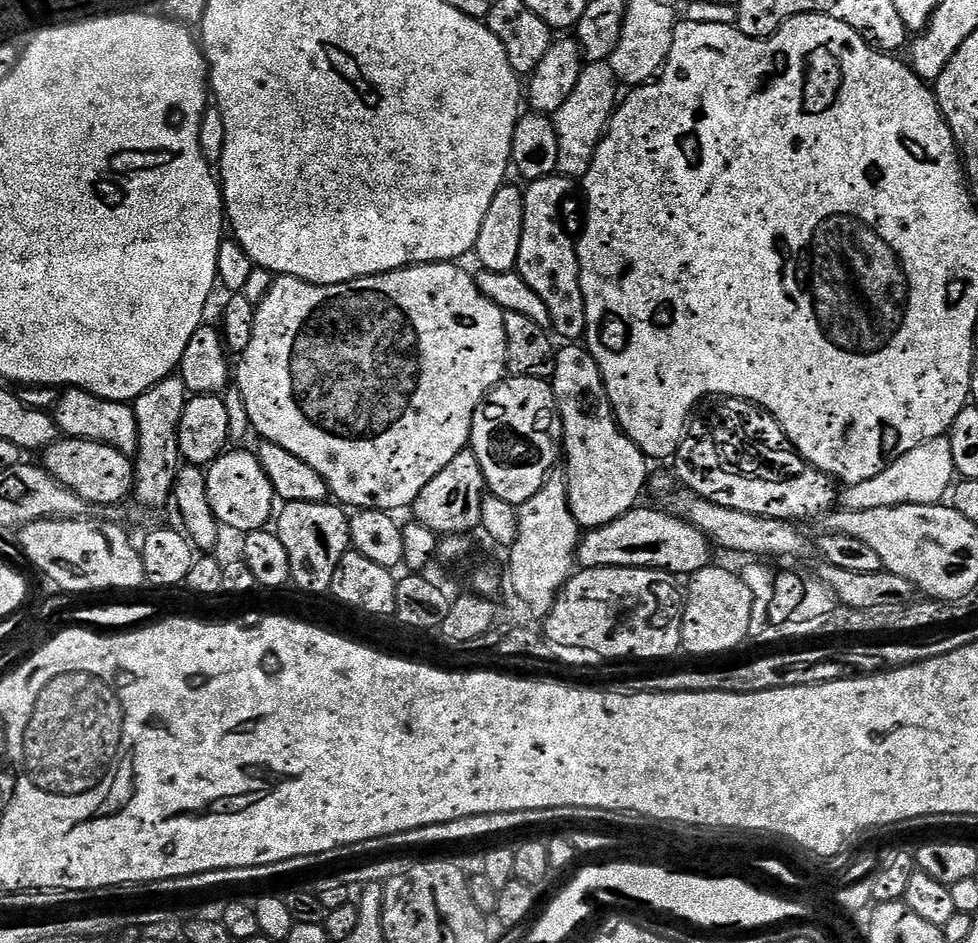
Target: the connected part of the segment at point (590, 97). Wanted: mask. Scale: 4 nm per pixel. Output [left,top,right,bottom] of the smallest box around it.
[554,62,618,178]

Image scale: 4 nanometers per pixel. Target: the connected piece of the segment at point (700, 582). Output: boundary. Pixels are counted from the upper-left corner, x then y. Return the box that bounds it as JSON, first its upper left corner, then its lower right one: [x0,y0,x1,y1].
[680,566,753,656]

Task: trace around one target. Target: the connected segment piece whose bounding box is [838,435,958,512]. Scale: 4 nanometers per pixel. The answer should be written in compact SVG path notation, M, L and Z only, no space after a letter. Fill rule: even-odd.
M942 435L930 442L922 442L922 446L914 446L914 450L888 464L882 474L845 487L839 493L838 500L844 508L855 512L903 504L939 504L949 495L957 476L951 439Z

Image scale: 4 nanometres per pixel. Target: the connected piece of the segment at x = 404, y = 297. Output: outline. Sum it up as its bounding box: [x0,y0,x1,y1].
[234,262,508,514]

